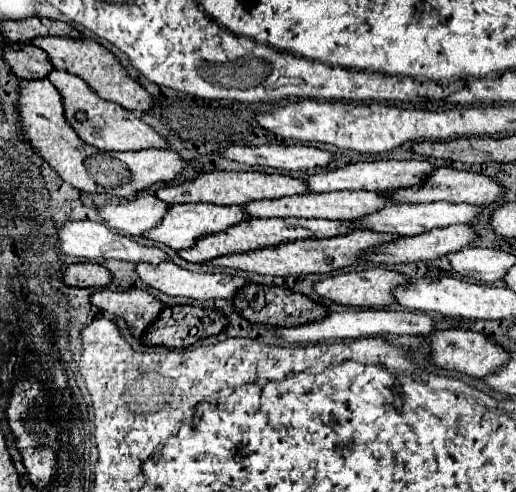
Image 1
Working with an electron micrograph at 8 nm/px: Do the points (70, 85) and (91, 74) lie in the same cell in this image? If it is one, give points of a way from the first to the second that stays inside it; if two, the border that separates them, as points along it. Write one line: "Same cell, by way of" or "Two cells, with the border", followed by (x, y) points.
Two cells, with the border (53, 70), (67, 71), (71, 75), (80, 77), (101, 99), (112, 101), (137, 114)

